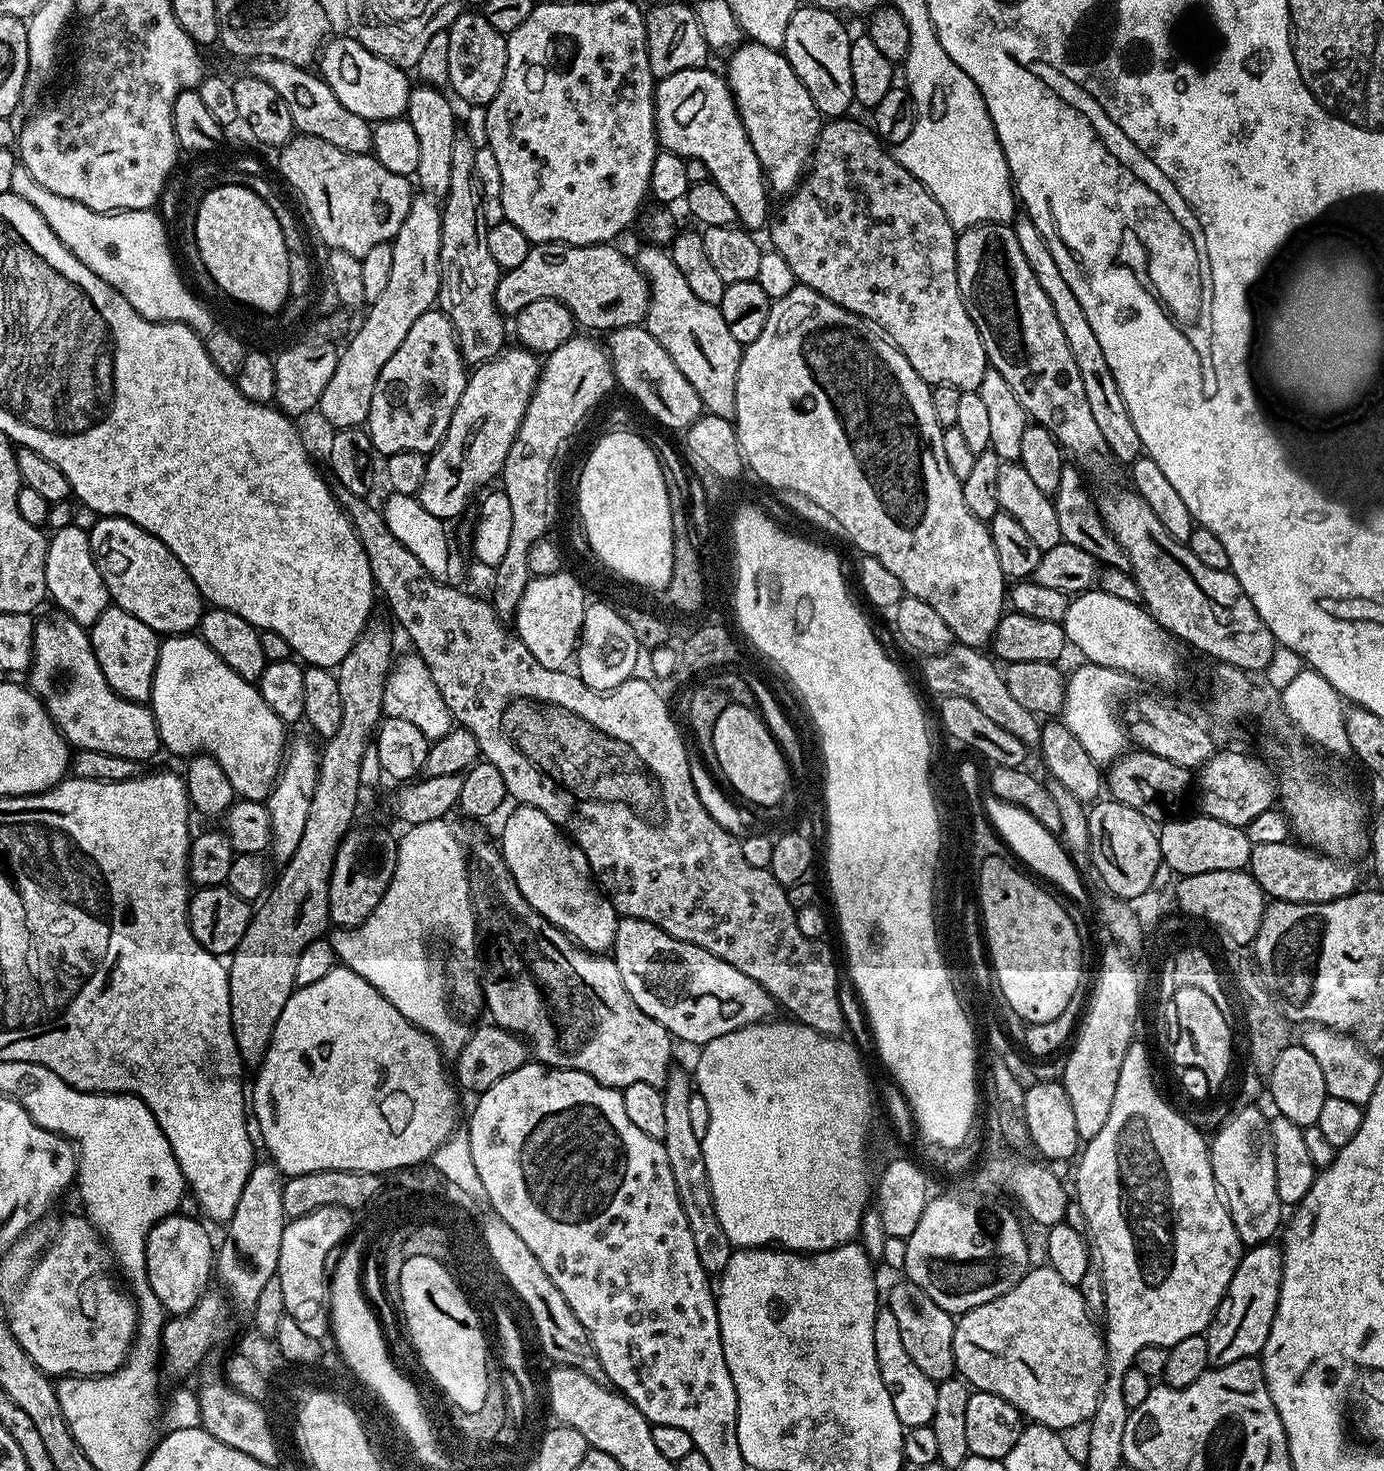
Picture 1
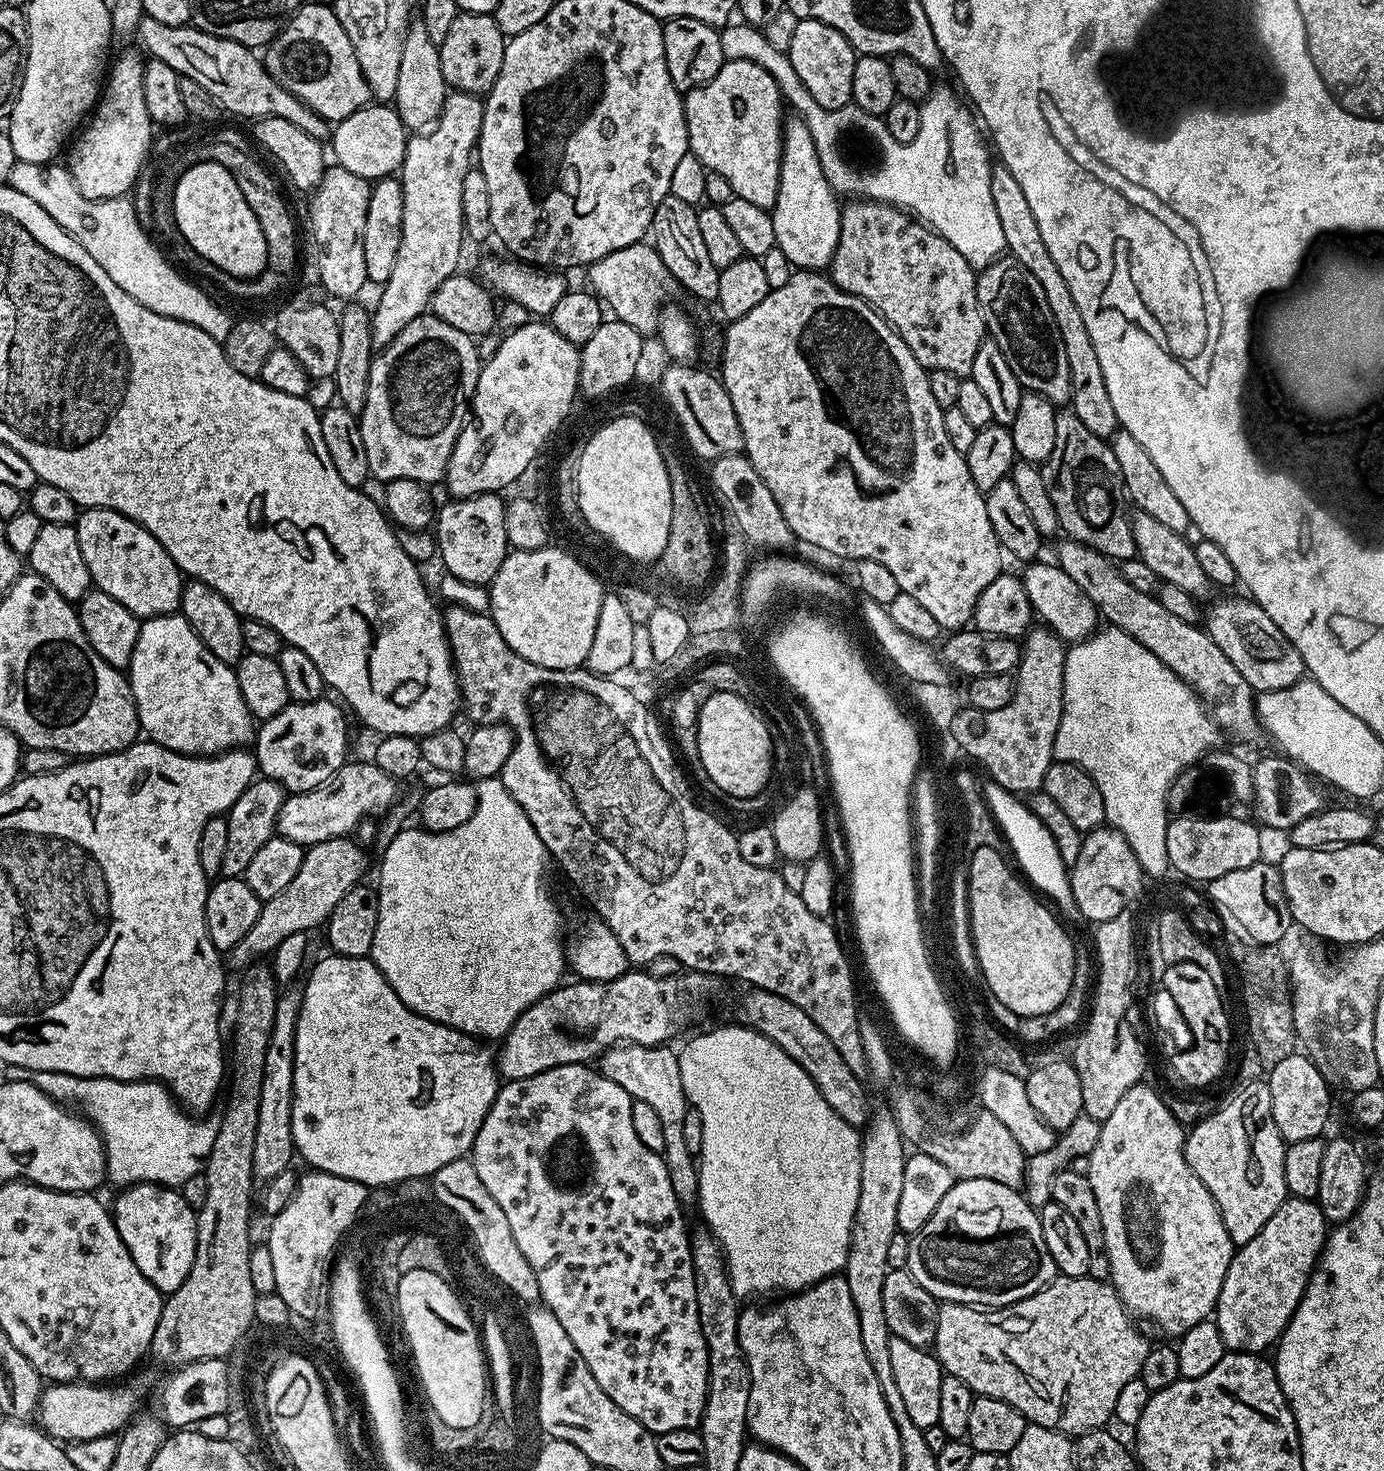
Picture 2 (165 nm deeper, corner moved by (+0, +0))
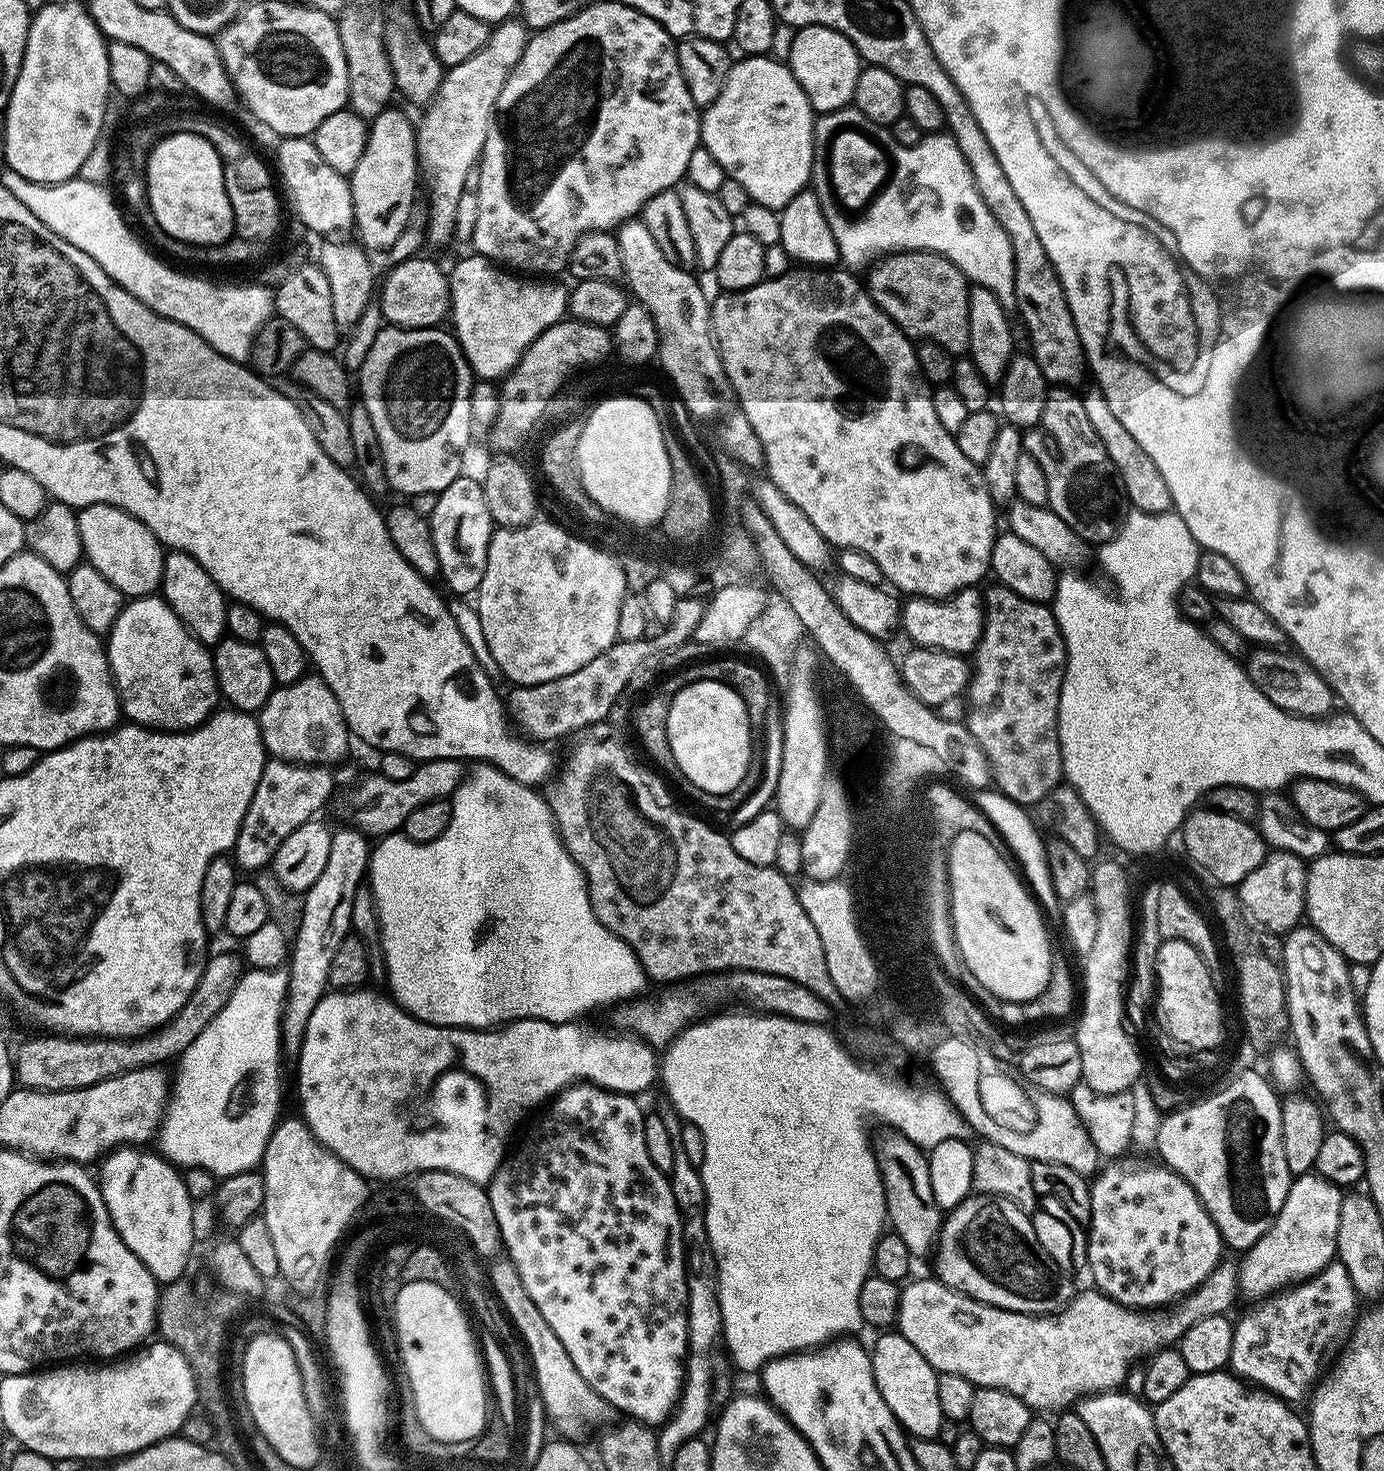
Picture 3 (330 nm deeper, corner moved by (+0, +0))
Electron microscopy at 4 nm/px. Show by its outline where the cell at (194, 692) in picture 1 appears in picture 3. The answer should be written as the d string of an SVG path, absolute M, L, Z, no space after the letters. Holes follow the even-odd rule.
M159 595L137 596L125 603L114 626L106 633L106 651L123 715L131 723L153 730L179 732L199 728L217 711L216 700L221 699L221 694L216 685L211 651L189 634L188 627Z

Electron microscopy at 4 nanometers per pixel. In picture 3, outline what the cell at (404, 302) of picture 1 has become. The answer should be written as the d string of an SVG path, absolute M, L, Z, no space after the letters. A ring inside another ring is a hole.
M509 18L493 27L488 34L486 46L482 46L482 50L478 50L478 54L473 54L471 58L466 58L466 62L458 62L458 66L447 69L444 73L444 81L440 84L439 90L432 97L431 104L423 109L424 117L421 118L420 124L416 128L416 158L418 168L421 173L428 175L428 210L426 209L426 240L432 244L444 244L447 240L453 239L452 231L454 230L454 213L458 211L458 198L462 198L462 194L468 188L466 182L466 174L470 169L477 167L482 150L486 146L486 134L491 129L493 116L496 114L496 104L498 103L498 94L502 94L502 86L506 86L506 78L510 78L510 74L518 66L518 62L524 59L524 51L530 42L530 29L523 20L519 18Z

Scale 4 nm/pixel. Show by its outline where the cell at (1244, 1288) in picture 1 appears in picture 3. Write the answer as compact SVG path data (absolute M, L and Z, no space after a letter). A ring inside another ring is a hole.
M1315 1174L1295 1177L1286 1194L1286 1202L1282 1202L1282 1210L1278 1210L1278 1218L1274 1218L1270 1230L1266 1230L1266 1234L1262 1234L1262 1238L1258 1238L1258 1242L1254 1242L1254 1246L1243 1253L1244 1261L1242 1259L1239 1261L1239 1295L1243 1299L1245 1296L1246 1299L1252 1300L1248 1302L1259 1302L1266 1296L1273 1296L1286 1287L1300 1284L1318 1275L1325 1266L1333 1263L1337 1259L1338 1222L1345 1197L1341 1188L1326 1178Z

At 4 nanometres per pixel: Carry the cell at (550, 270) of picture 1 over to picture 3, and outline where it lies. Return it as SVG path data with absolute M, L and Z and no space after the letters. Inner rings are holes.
M404 260L396 264L384 276L384 285L378 288L380 312L389 325L397 328L435 328L440 319L450 312L448 276L439 263L432 260Z

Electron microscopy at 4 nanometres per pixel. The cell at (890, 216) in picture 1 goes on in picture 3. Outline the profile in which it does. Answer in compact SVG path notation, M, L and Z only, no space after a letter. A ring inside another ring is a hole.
M893 252L877 259L867 269L866 287L877 306L904 331L919 342L938 342L953 357L968 352L970 342L970 281L947 255L938 252Z

